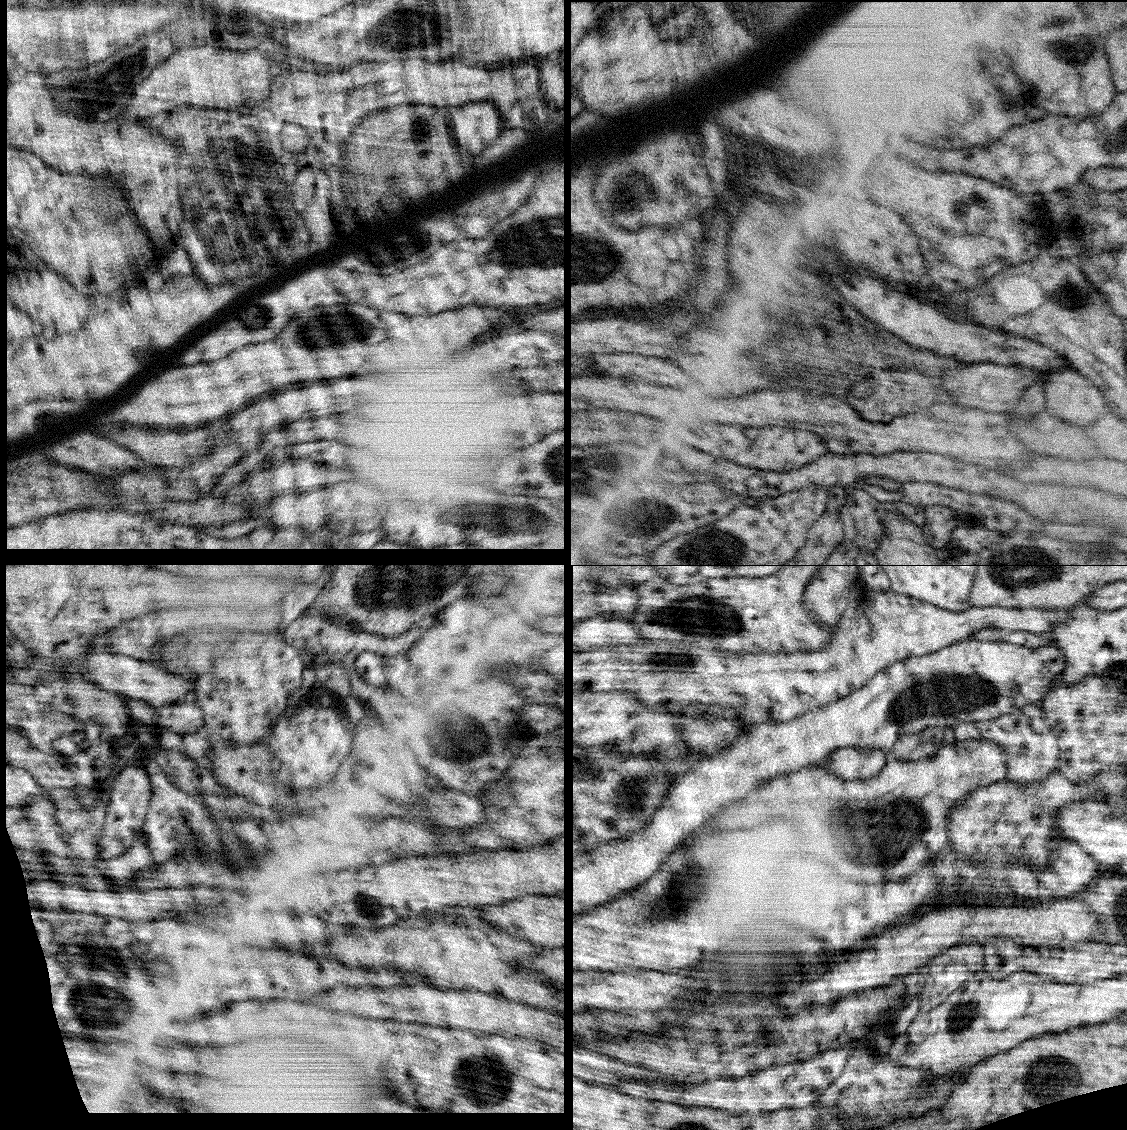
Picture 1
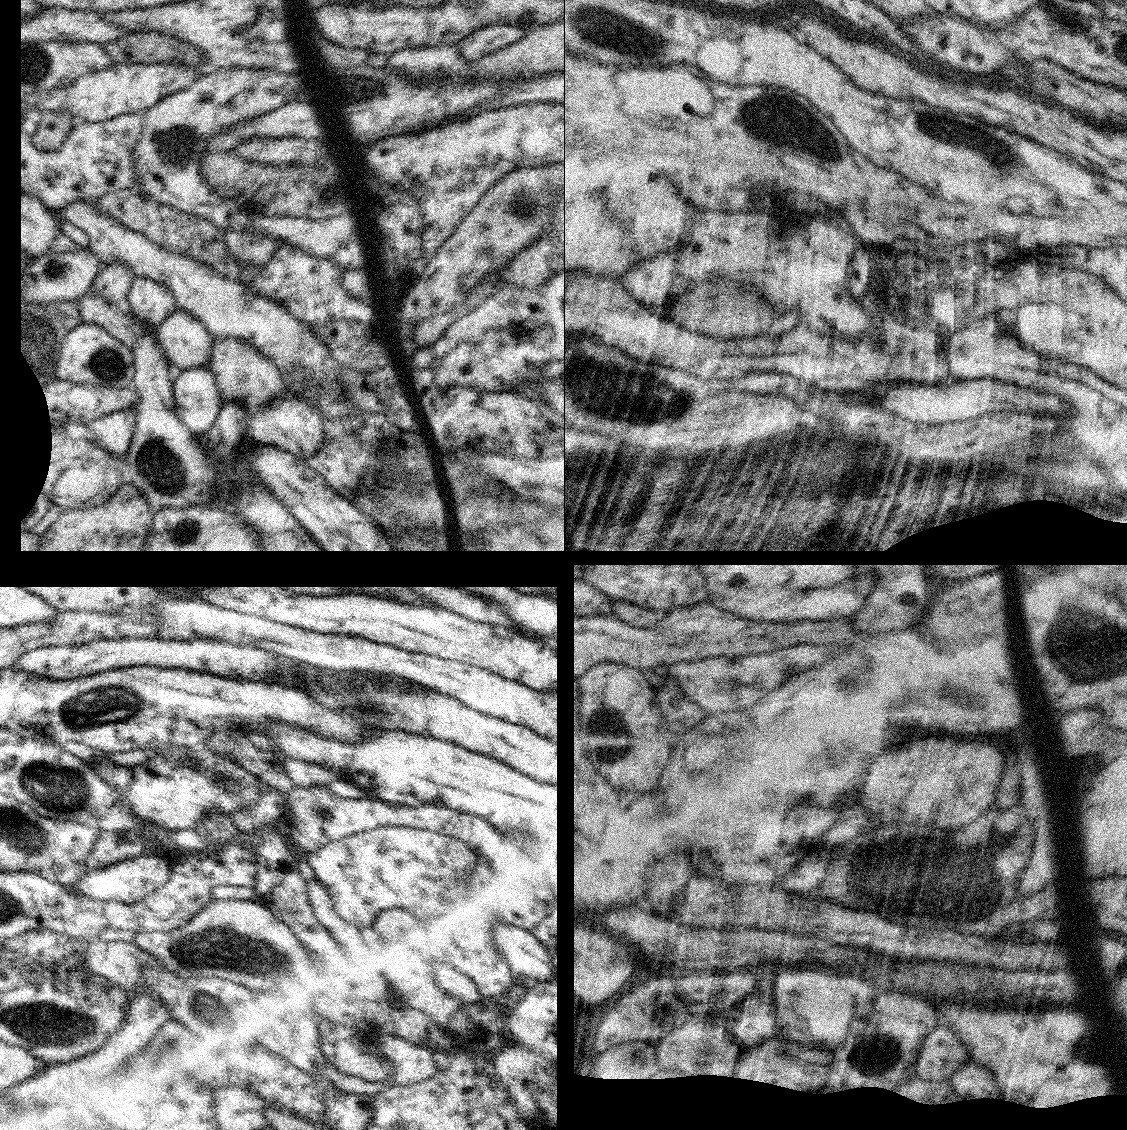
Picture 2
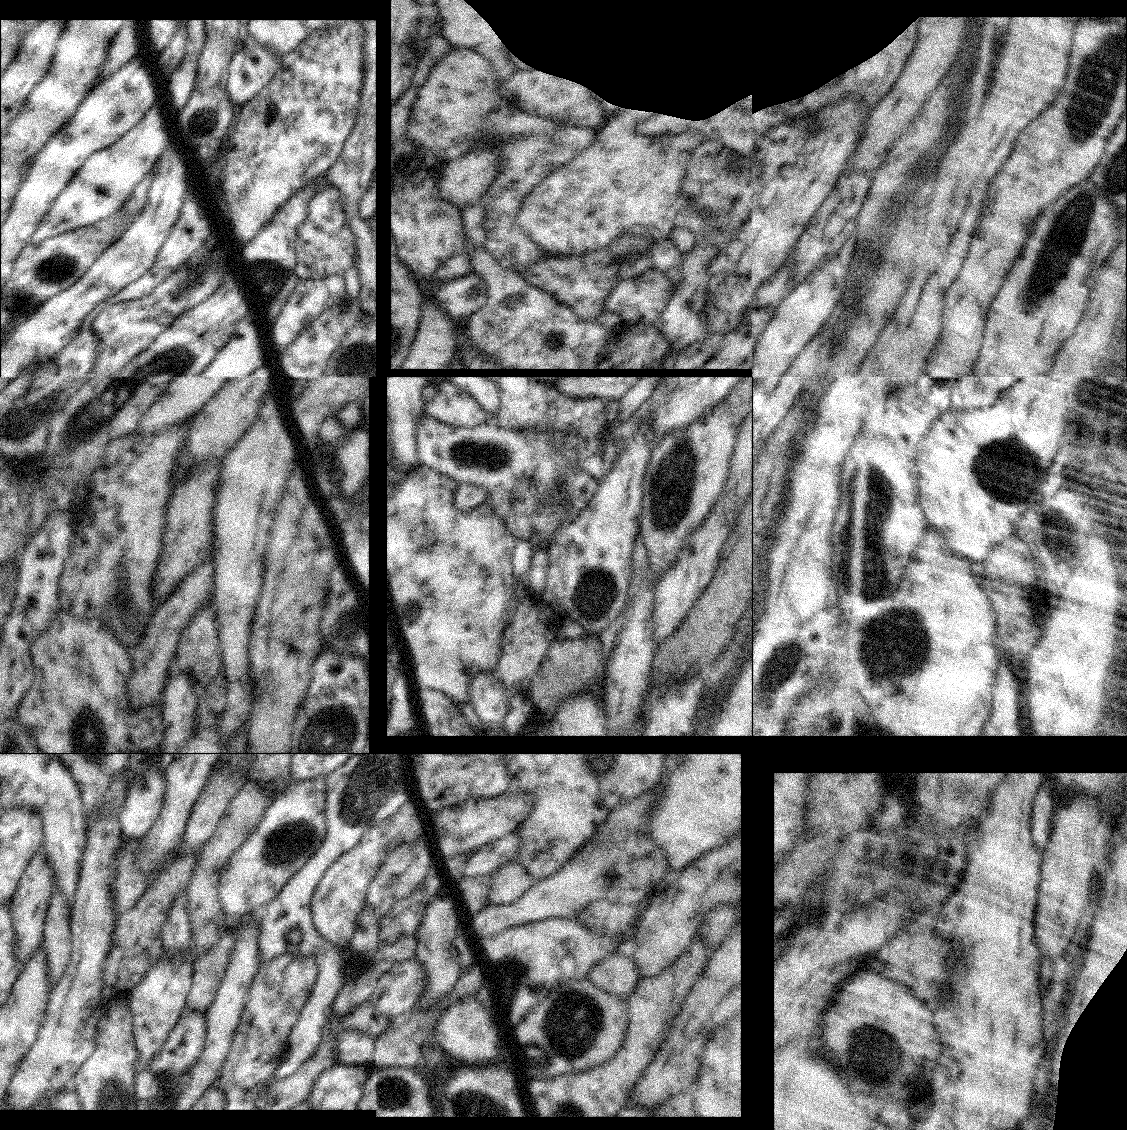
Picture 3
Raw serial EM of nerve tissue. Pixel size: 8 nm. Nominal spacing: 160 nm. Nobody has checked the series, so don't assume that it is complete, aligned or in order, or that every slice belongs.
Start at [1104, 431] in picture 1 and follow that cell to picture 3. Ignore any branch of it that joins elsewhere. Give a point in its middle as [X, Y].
[398, 990]

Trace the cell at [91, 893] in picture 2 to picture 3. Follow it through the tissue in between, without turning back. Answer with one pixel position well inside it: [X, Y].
[454, 406]

